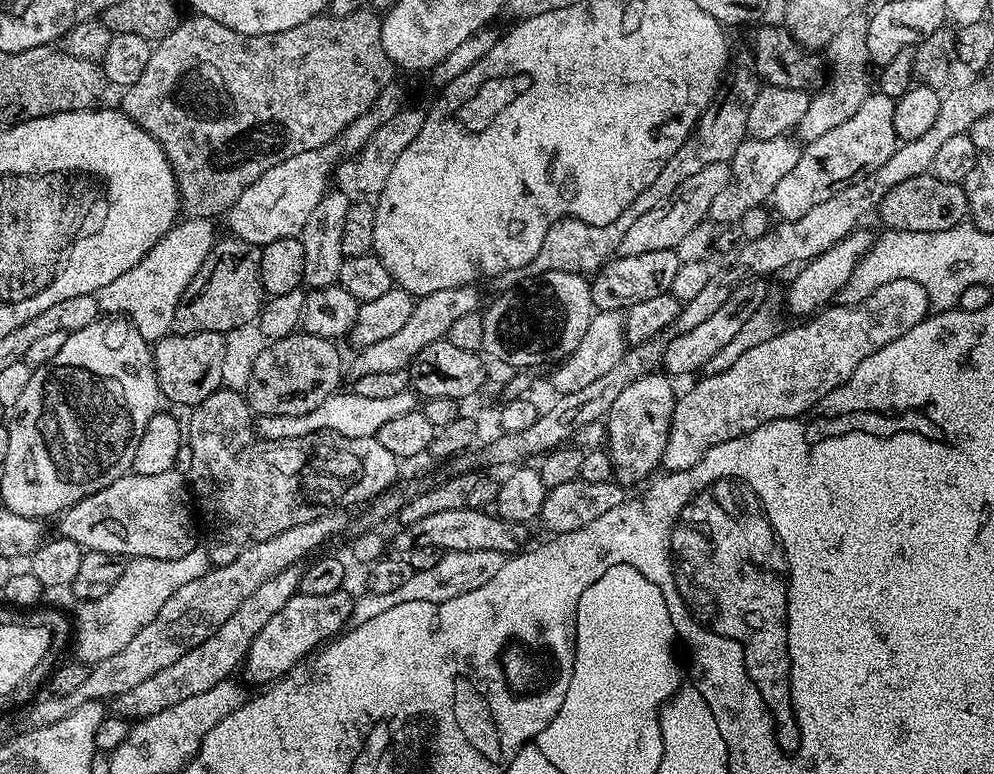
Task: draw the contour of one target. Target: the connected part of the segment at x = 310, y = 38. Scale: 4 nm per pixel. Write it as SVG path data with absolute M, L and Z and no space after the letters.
M359 10L347 14L346 17L321 14L311 16L310 19L301 24L293 24L290 30L251 34L230 30L228 24L214 22L212 16L192 15L189 20L188 17L181 19L180 25L173 32L155 41L146 68L139 75L138 80L125 87L122 92L124 94L124 105L122 105L124 115L129 116L138 127L149 132L164 147L164 153L168 156L169 162L172 163L173 172L176 173L176 184L180 188L180 203L183 211L192 218L223 217L229 208L236 205L243 192L258 178L262 178L262 174L266 174L266 170L270 170L279 162L292 158L294 154L314 151L316 148L329 145L329 141L334 136L335 138L339 137L349 124L370 110L375 99L379 96L380 89L393 83L394 80L394 76L392 76L394 65L382 50L382 42L380 41L381 17L372 10Z

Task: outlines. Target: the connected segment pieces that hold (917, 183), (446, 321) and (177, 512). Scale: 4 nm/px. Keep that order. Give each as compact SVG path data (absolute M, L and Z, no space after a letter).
M931 174L898 182L898 186L894 186L894 190L887 192L880 200L879 212L883 227L894 232L941 232L961 227L969 219L963 187L937 180Z
M464 285L462 287L451 287L447 290L436 290L433 294L419 297L415 301L413 312L408 318L404 328L394 335L389 336L381 342L372 346L359 349L350 366L351 379L358 381L368 374L380 374L380 372L392 372L407 369L413 360L426 346L438 340L443 340L463 315L470 314L479 309L480 294L475 285Z
M172 469L163 474L138 475L131 473L116 479L110 486L73 504L60 517L59 533L78 542L87 551L110 553L120 558L137 556L173 560L182 558L198 546L198 532L192 524L190 498L192 494L186 477Z

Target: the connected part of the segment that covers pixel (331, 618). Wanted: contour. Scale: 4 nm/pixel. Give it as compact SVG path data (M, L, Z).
M344 590L334 594L300 592L292 596L290 602L286 602L286 606L282 606L282 610L278 610L278 614L274 614L274 618L270 618L262 630L258 630L258 636L254 638L242 665L243 671L248 671L249 678L256 684L267 685L279 681L276 679L283 672L290 671L303 656L311 657L321 646L341 635L353 619L354 600L346 593Z

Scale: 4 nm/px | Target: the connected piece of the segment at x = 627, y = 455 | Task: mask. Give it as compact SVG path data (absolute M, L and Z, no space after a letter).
M651 371L630 382L630 386L626 386L626 390L622 390L622 394L618 394L609 407L606 451L610 454L615 479L621 485L629 486L644 479L647 481L657 471L655 468L661 467L668 441L668 423L672 421L672 407L678 399L677 393L672 393L671 383L673 381L663 371Z

